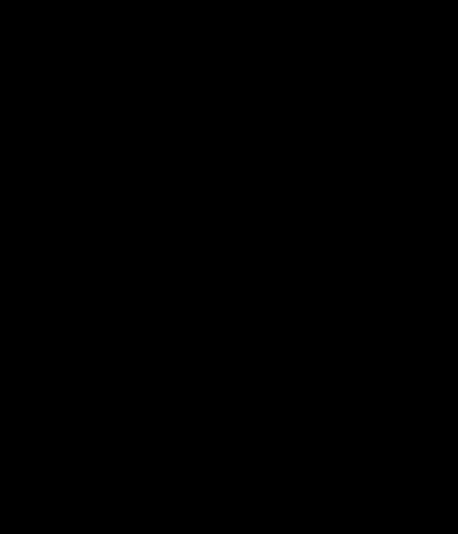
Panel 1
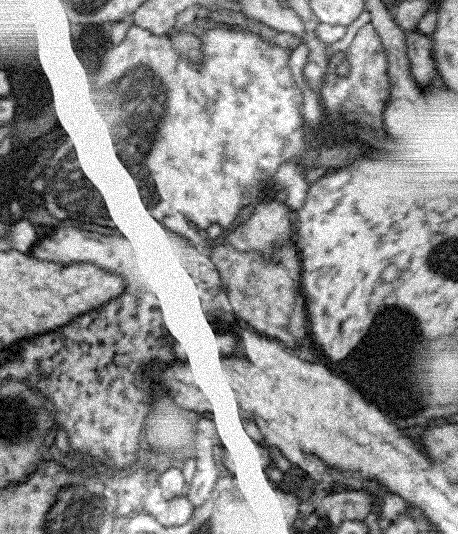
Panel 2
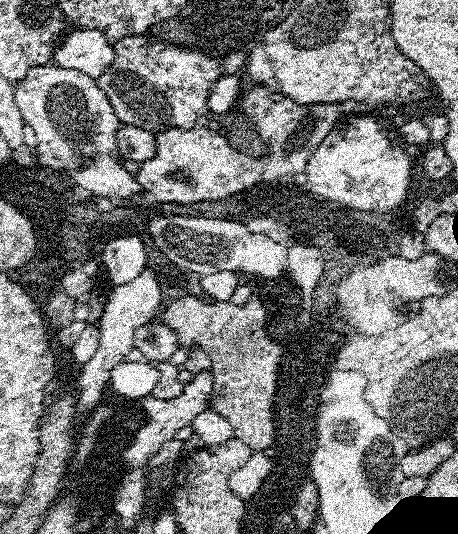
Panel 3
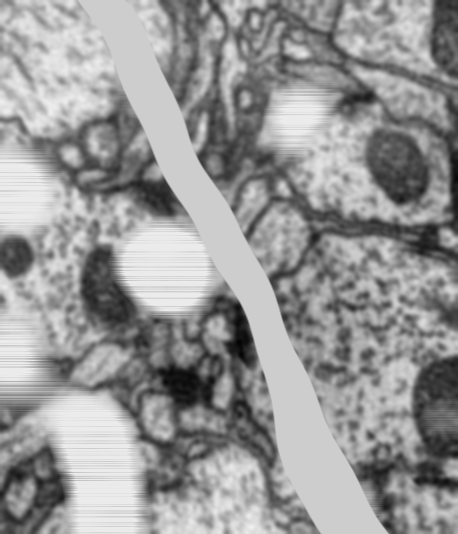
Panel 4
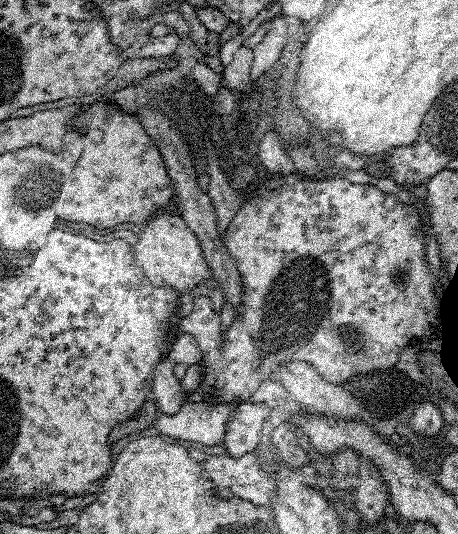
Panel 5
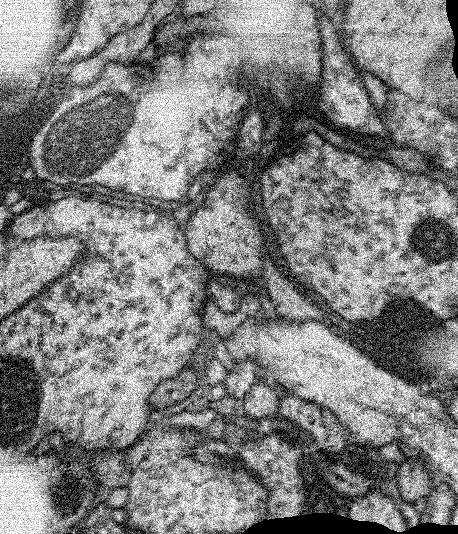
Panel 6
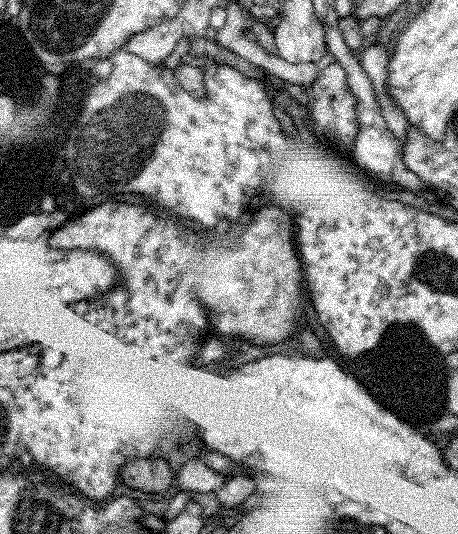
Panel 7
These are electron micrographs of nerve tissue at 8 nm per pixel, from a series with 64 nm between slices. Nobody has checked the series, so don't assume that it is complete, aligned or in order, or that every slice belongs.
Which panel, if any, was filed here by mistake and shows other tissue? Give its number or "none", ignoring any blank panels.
3

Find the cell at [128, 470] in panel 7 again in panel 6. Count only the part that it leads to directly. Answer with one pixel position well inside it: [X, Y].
[177, 390]

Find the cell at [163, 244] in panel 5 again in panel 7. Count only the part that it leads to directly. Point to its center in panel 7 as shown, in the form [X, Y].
[260, 287]

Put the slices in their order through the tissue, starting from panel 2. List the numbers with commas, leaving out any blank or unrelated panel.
2, 7, 6, 4, 5

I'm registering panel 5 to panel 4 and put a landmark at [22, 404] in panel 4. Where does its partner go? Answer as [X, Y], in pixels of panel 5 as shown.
[378, 417]

